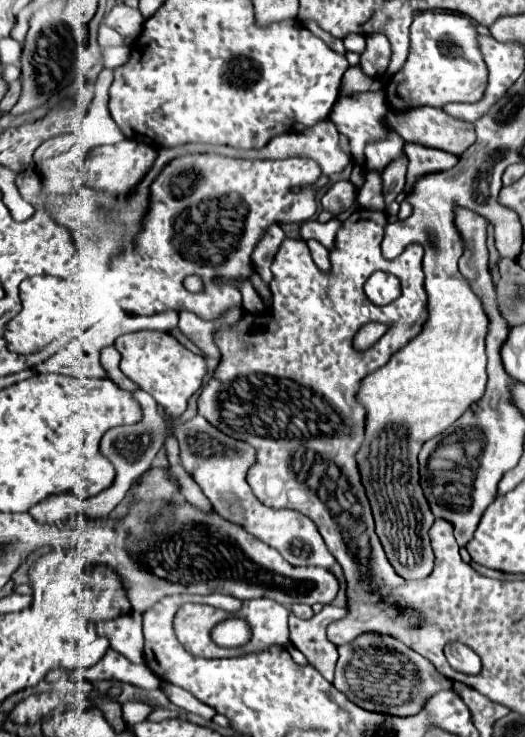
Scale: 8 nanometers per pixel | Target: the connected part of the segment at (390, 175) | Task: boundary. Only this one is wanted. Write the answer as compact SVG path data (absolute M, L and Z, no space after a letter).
M399 157L399 161L393 161L385 171L383 171L383 195L385 203L389 205L395 201L395 197L403 191L405 185L405 173L407 173L407 157Z

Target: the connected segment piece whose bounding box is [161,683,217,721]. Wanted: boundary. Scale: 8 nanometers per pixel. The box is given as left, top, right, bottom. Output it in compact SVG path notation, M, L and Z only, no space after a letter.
M165 683L165 685L161 685L161 689L165 691L165 695L169 697L169 701L171 701L173 705L177 705L177 707L189 711L189 713L201 715L201 717L207 719L207 721L211 721L211 719L217 715L215 709L211 709L211 707L205 705L205 703L201 703L199 699L195 699L191 693L185 691L185 689L181 689L181 687L177 687L177 685Z

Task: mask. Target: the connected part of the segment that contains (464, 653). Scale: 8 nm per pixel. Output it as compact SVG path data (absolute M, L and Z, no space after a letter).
M463 643L447 645L445 657L453 669L465 667L465 673L469 673L469 675L477 675L481 671L481 659Z

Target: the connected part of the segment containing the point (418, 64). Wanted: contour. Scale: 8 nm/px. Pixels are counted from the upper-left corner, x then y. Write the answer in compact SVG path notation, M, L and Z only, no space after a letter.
M425 11L411 23L411 53L399 73L385 88L391 111L411 111L415 107L443 107L447 103L475 103L483 99L487 87L487 65L475 41L477 29L467 15Z

